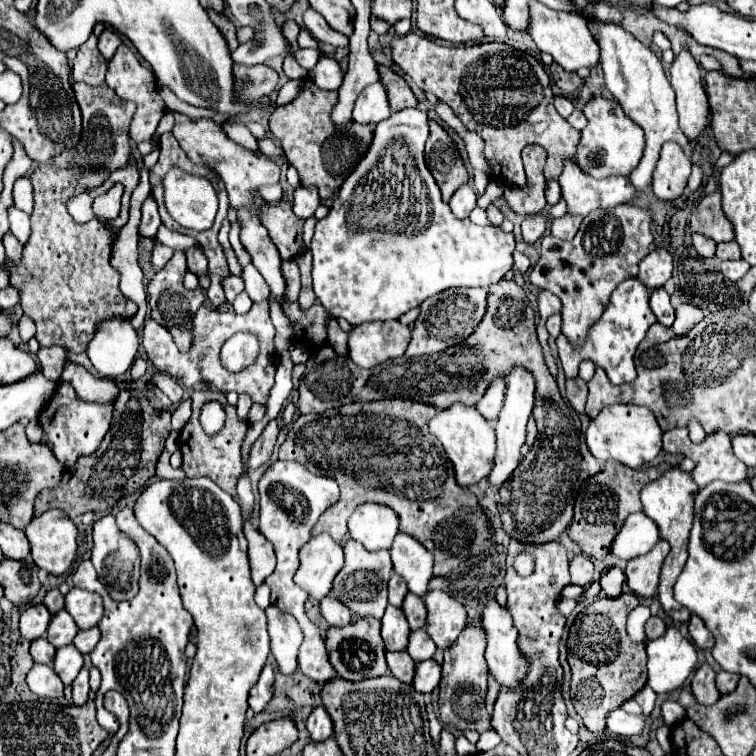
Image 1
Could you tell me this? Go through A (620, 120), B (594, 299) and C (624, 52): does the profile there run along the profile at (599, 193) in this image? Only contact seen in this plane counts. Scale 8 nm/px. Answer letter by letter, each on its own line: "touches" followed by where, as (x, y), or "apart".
A: touches (598, 177)
B: touches (604, 208)
C: touches (632, 185)

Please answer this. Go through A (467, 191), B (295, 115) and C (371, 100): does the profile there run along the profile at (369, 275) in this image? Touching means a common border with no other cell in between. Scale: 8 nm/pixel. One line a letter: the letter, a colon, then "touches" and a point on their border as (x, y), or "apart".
A: touches (455, 214)
B: touches (357, 165)
C: touches (383, 120)

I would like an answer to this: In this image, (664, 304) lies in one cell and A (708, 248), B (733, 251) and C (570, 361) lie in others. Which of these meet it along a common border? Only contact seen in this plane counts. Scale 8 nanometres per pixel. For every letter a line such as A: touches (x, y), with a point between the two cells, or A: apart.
A: apart
B: apart
C: touches (650, 307)

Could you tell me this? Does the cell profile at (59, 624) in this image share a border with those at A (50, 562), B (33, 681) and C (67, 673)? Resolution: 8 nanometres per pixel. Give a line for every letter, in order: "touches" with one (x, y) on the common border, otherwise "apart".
A: apart
B: apart
C: touches (64, 645)

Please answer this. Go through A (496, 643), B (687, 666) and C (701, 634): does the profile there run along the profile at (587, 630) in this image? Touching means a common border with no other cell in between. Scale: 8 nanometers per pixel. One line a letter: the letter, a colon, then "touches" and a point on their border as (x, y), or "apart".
A: apart
B: touches (646, 663)
C: apart

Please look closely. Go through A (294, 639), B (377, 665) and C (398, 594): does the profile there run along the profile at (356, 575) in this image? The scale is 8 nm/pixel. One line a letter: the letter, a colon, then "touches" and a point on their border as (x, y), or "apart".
A: apart
B: touches (366, 616)
C: touches (386, 588)

